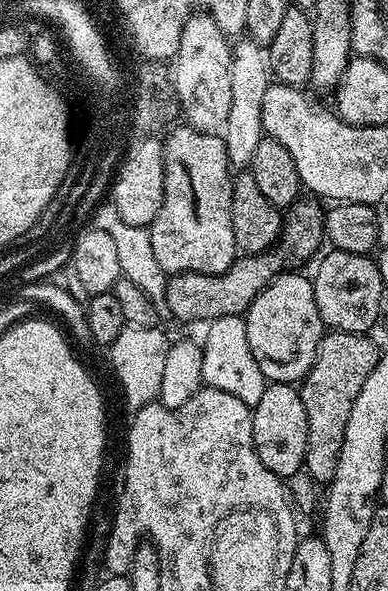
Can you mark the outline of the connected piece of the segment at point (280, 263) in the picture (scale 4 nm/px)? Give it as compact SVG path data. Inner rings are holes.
M299 200L285 211L282 224L282 233L278 235L278 241L263 254L247 254L235 257L234 262L223 274L171 274L166 283L165 309L170 309L170 314L174 318L179 318L182 322L202 322L208 324L220 316L245 315L246 309L260 296L270 281L278 274L289 271L291 268L298 268L301 262L306 262L310 257L313 259L319 253L318 245L324 242L324 210L318 207L317 201L305 202Z

